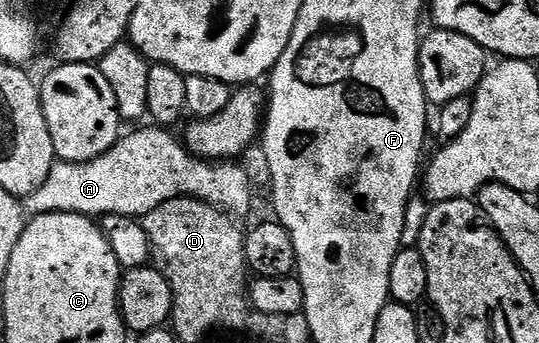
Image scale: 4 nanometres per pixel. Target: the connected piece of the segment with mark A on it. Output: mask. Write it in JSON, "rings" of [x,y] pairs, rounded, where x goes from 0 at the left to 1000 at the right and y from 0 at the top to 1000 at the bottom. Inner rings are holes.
{"rings":[[[278,362],[273,379],[249,379],[243,391],[228,388],[200,443],[178,455],[178,466],[161,472],[102,469],[96,501],[89,501],[89,525],[67,548],[45,583],[50,627],[65,624],[156,624],[161,630],[237,630],[262,638],[265,624],[282,618],[297,595],[321,577],[367,577],[429,630],[456,624],[464,612],[464,519],[456,496],[434,466],[384,466],[365,461],[353,446],[336,411],[321,402],[317,382]]]}

